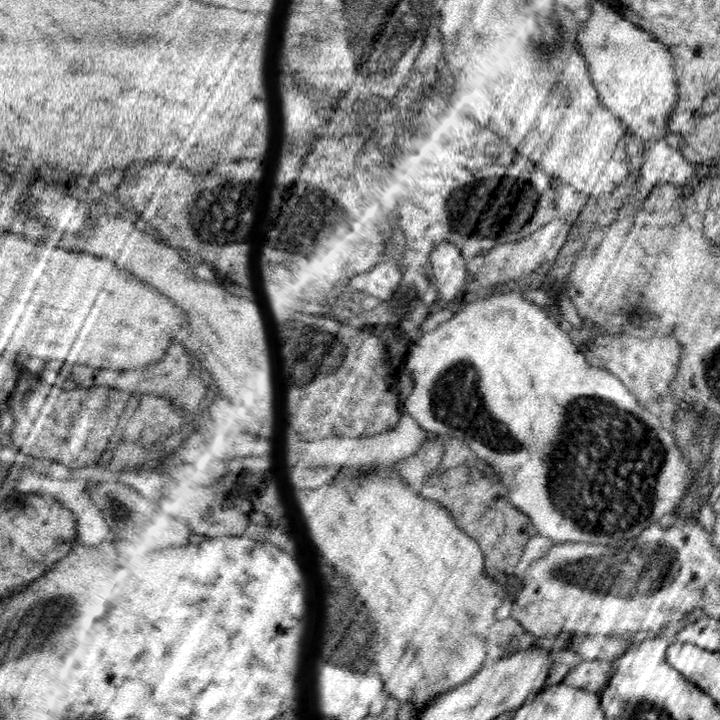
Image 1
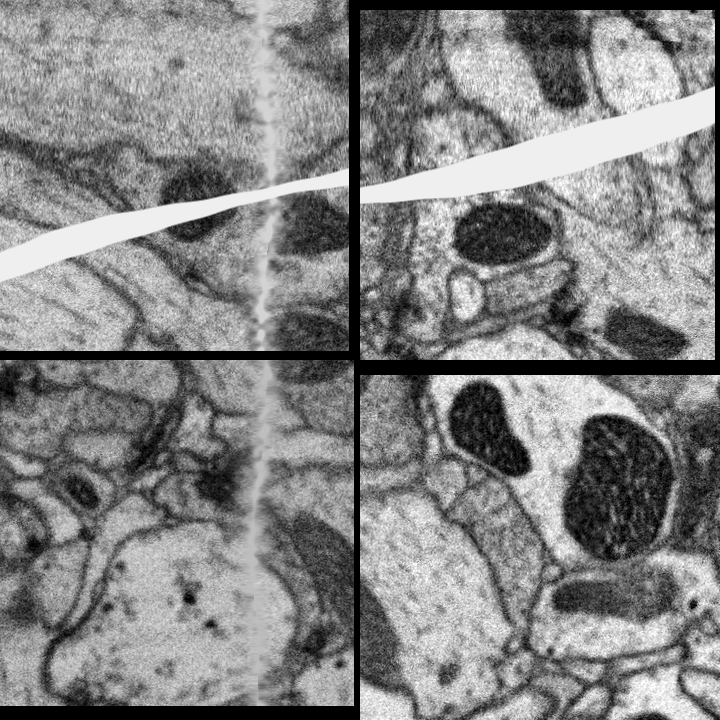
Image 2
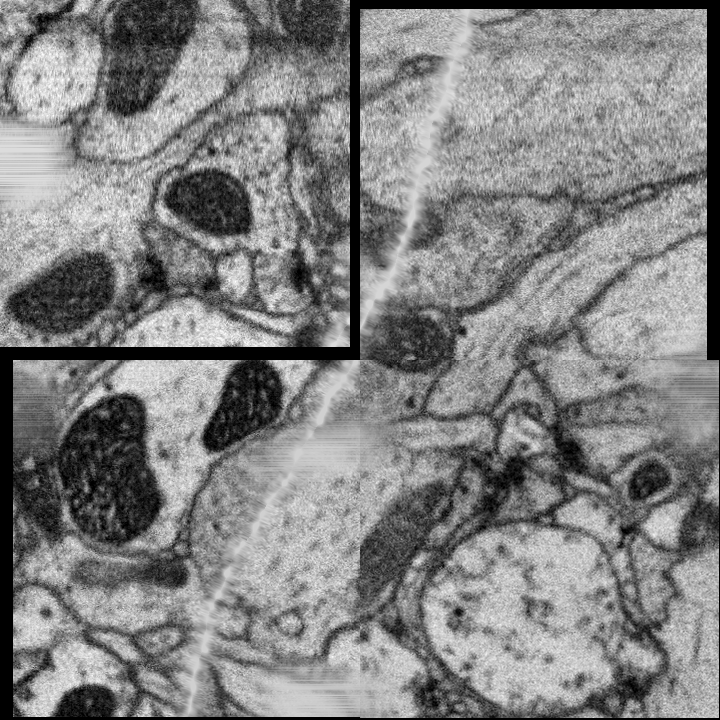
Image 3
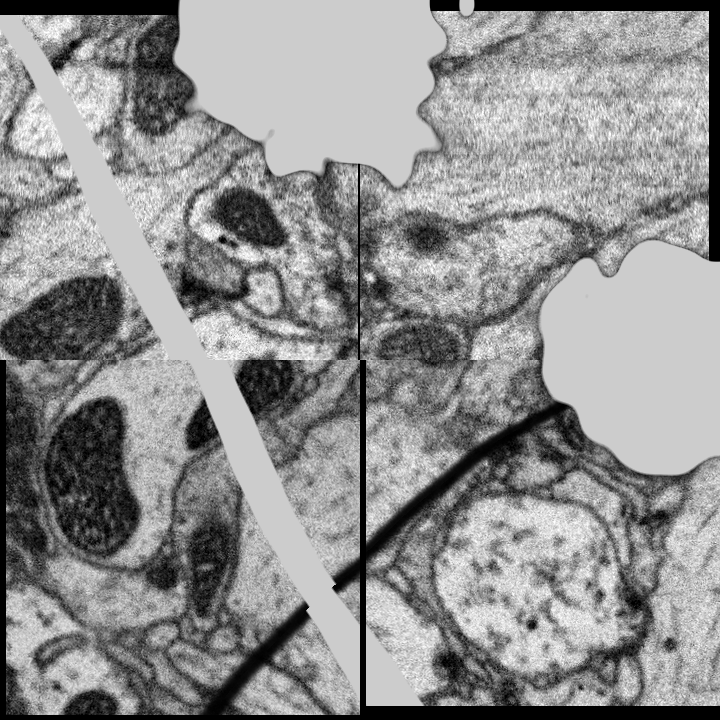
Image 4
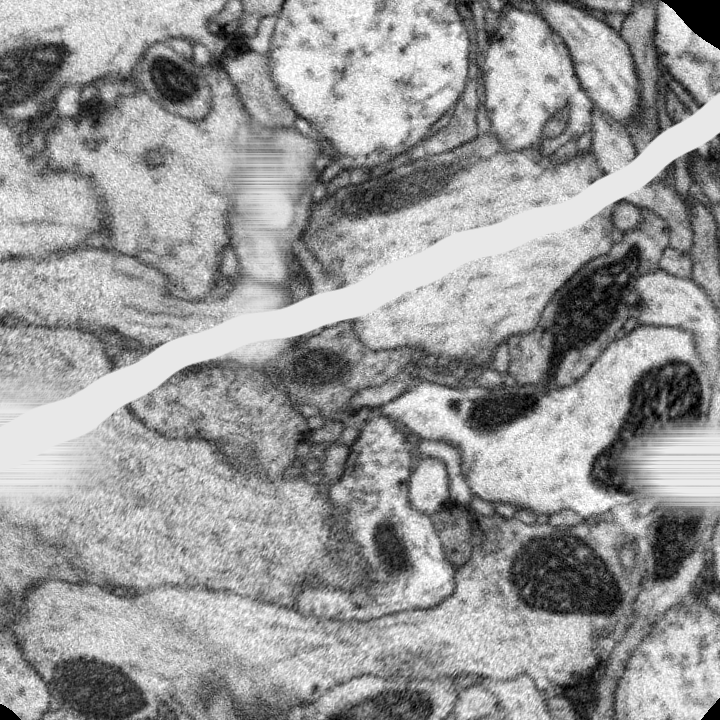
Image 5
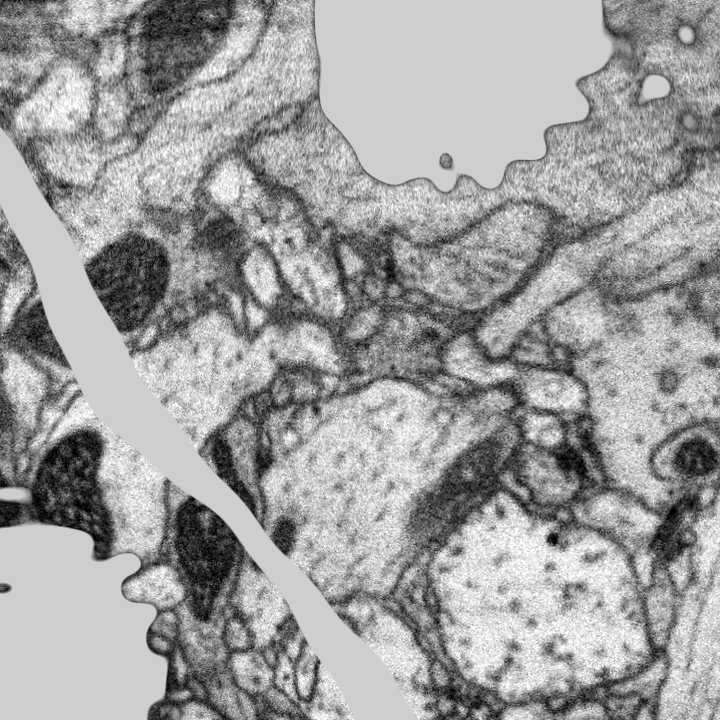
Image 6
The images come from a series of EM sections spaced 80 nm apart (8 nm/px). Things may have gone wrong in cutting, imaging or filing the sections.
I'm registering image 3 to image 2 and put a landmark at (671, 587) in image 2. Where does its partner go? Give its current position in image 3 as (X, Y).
(59, 566)

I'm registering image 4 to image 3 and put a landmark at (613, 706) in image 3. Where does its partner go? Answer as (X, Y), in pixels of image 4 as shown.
(613, 672)

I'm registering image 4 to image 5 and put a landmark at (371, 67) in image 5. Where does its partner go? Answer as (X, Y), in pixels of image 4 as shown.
(525, 569)

